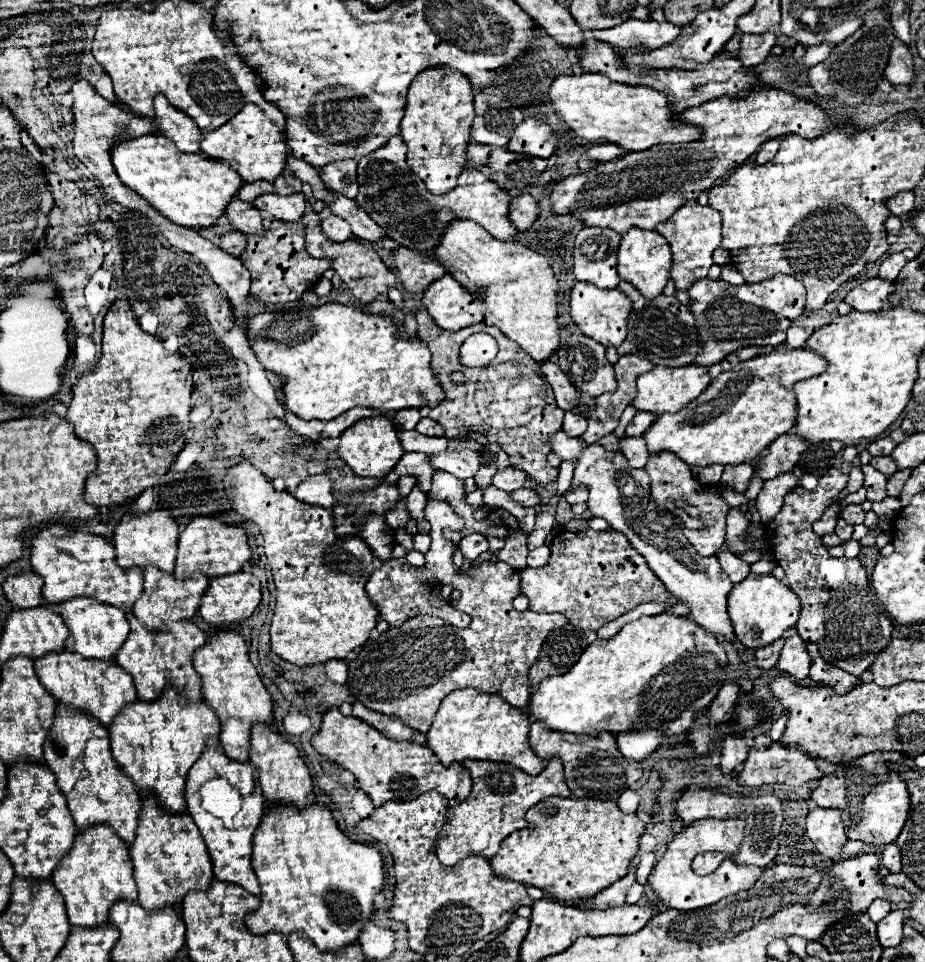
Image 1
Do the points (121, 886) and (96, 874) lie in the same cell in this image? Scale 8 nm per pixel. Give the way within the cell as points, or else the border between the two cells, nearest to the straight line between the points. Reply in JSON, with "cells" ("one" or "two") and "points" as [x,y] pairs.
{"cells":"one","points":[[120,887]]}

